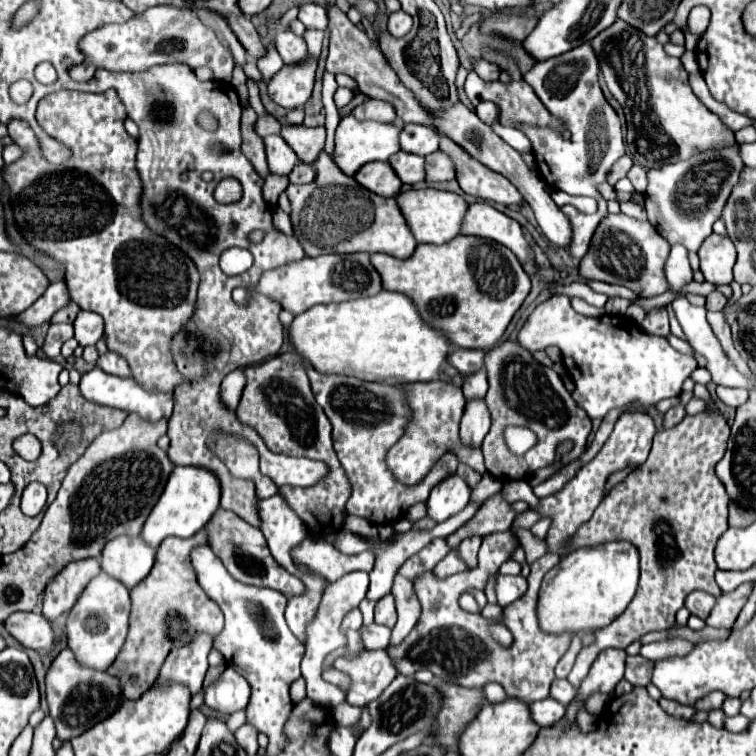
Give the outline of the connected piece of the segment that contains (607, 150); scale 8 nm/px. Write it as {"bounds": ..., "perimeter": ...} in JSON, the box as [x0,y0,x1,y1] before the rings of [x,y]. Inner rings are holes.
{"bounds":[518,43,625,259],"perimeter":[[[582,43],[580,47],[574,47],[570,51],[570,57],[554,57],[554,73],[540,73],[538,75],[538,87],[532,87],[534,93],[540,97],[544,107],[560,117],[572,137],[564,141],[556,131],[550,129],[536,129],[536,127],[526,127],[520,125],[518,129],[528,135],[534,147],[534,157],[538,163],[538,171],[542,173],[544,181],[554,187],[562,189],[570,195],[586,195],[596,199],[598,211],[594,215],[584,215],[572,205],[560,207],[560,211],[568,217],[572,225],[572,239],[566,247],[570,257],[582,259],[584,253],[588,251],[592,233],[596,225],[600,223],[600,217],[604,217],[606,211],[606,201],[600,197],[596,183],[604,183],[606,175],[610,173],[612,165],[624,155],[625,145],[622,137],[622,125],[616,115],[616,111],[610,107],[610,103],[604,99],[604,93],[598,85],[598,73],[600,73],[600,63],[598,57],[592,49],[590,43]],[[550,77],[554,77],[554,87],[546,87],[550,83]]]}

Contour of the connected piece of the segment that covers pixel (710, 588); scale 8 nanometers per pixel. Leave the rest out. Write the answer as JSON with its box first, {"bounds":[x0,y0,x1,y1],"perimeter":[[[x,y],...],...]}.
{"bounds":[566,411,730,689],"perimeter":[[[702,411],[692,417],[684,417],[676,427],[662,429],[654,435],[654,443],[650,449],[648,459],[632,471],[622,483],[618,483],[598,505],[590,521],[580,525],[580,529],[570,537],[566,549],[568,553],[588,545],[600,545],[606,541],[630,541],[640,553],[640,585],[638,593],[626,607],[626,611],[616,617],[608,627],[594,631],[594,645],[582,649],[578,653],[576,665],[568,675],[568,681],[578,689],[582,679],[588,675],[588,669],[596,655],[602,649],[616,647],[626,649],[630,643],[640,639],[650,631],[664,631],[676,625],[676,611],[684,605],[684,599],[692,591],[706,591],[714,597],[720,597],[722,591],[714,581],[716,563],[714,563],[714,547],[718,537],[728,529],[728,493],[722,481],[716,477],[714,467],[724,457],[726,441],[730,437],[730,427],[726,425],[722,413],[708,413]]]}

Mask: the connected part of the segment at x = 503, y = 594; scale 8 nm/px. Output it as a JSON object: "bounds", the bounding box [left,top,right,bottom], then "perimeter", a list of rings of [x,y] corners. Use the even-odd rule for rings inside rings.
{"bounds":[496,575,528,607],"perimeter":[[[498,575],[498,581],[496,581],[498,605],[500,605],[500,607],[510,605],[512,601],[520,599],[520,597],[526,593],[526,589],[528,589],[526,577],[522,577],[522,575],[514,575],[514,577]]]}

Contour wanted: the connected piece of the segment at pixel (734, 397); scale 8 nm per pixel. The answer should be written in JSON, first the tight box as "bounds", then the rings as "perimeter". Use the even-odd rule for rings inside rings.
{"bounds":[716,387,748,407],"perimeter":[[[716,387],[716,395],[724,405],[732,405],[732,407],[740,407],[746,399],[748,399],[748,391],[746,389],[728,389],[728,387]]]}

